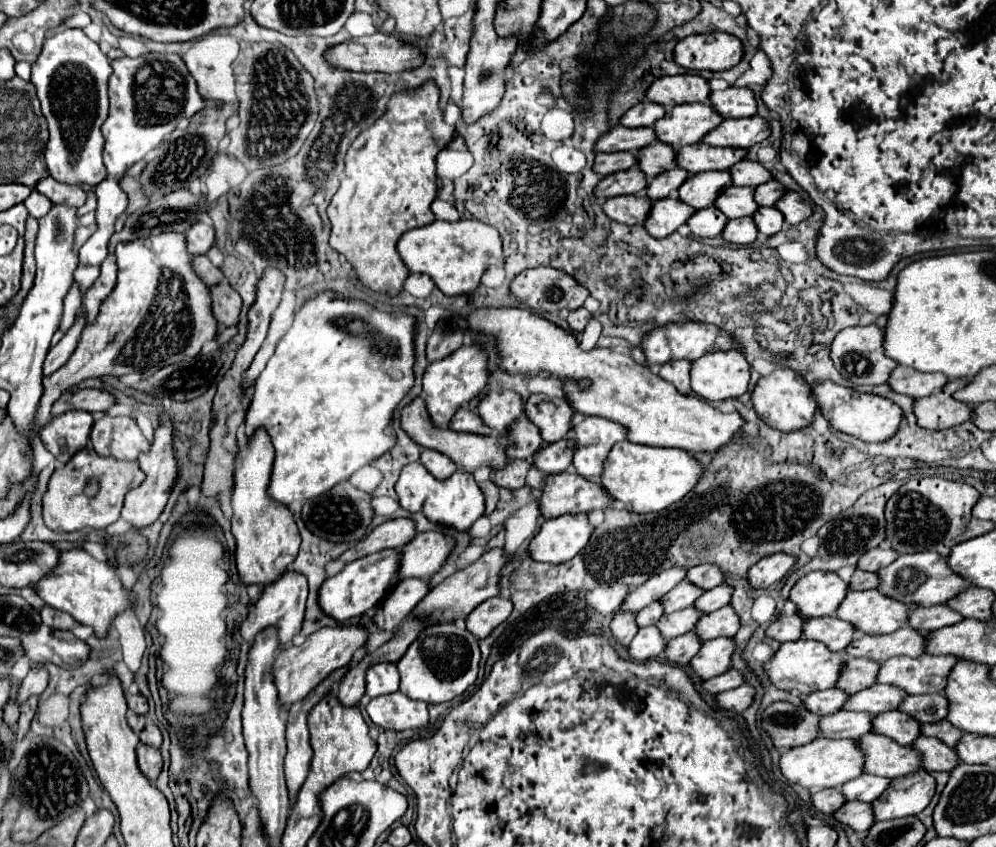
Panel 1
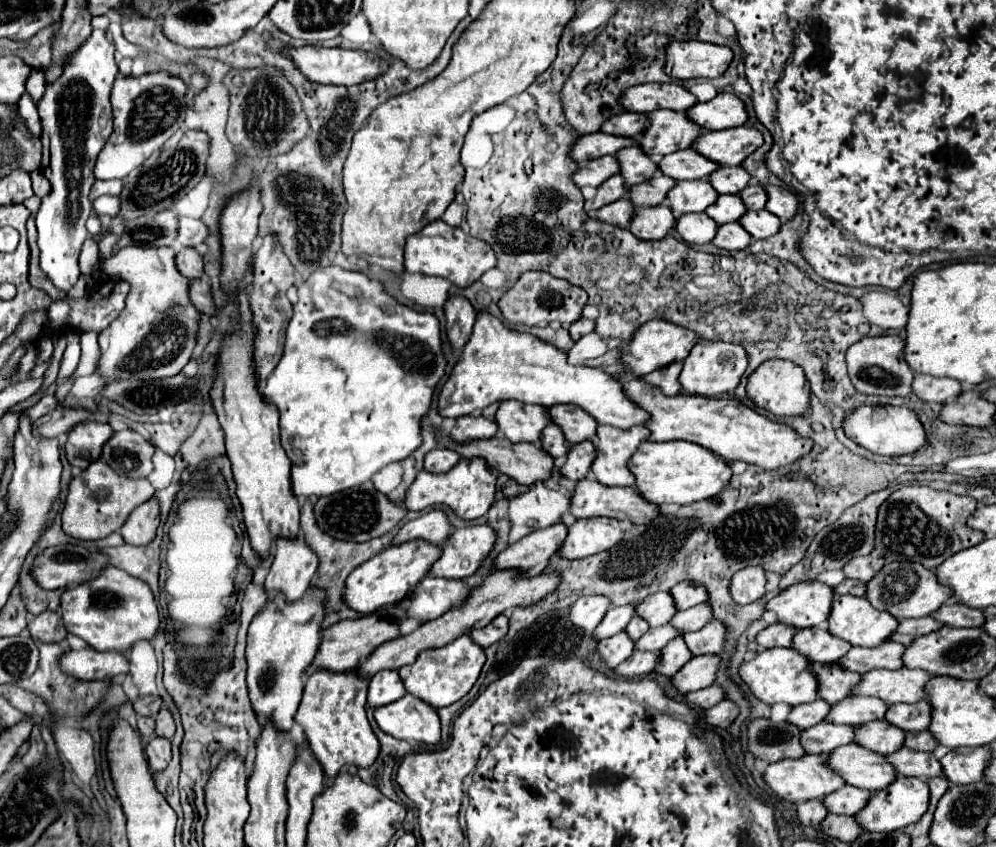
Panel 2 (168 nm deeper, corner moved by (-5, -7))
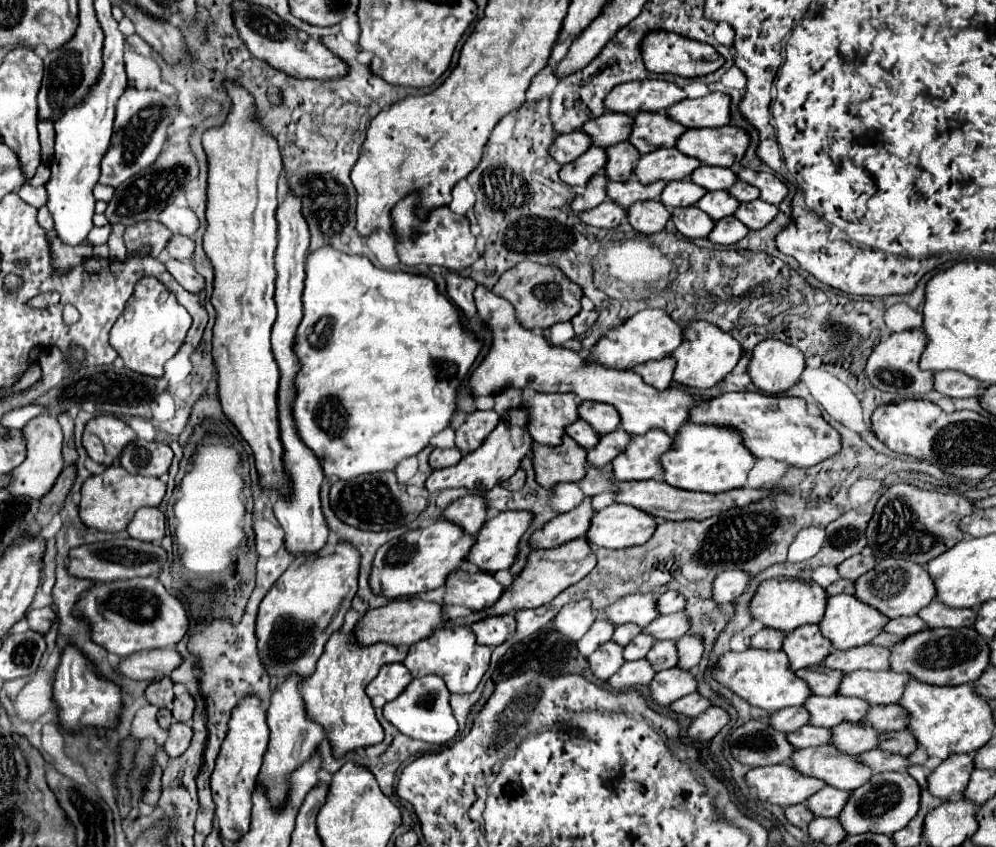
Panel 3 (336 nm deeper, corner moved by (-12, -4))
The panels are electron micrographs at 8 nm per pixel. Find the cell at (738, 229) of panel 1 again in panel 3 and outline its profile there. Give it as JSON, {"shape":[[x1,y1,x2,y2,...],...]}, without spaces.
{"shape":[[730,217,730,219,720,219,714,223,714,229,710,231,708,239,714,245,722,245,722,247,730,247,736,245,740,239,744,239,748,235,748,227,744,223,740,223,738,219]]}

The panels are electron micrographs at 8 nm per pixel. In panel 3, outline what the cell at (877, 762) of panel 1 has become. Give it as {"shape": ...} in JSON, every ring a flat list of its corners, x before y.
{"shape":[[834,745,798,749,792,757,792,767,800,775,816,777,842,791,854,791,862,783,868,783,872,775,870,767,858,763,854,755,842,755]]}

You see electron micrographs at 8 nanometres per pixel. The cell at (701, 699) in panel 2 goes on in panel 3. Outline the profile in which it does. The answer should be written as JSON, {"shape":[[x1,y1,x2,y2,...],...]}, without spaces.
{"shape":[[690,693,690,695,674,701,674,703,670,705,670,711,694,719,694,717,698,717,702,711,706,711,708,707,710,707,710,701,708,701,708,699,704,699,700,693]]}

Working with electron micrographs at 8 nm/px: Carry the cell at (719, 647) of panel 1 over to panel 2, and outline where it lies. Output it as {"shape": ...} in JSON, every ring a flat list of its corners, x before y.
{"shape":[[707,654,695,656,673,676,673,684,683,694,707,688,715,682,719,664,721,664,719,656,707,656]]}

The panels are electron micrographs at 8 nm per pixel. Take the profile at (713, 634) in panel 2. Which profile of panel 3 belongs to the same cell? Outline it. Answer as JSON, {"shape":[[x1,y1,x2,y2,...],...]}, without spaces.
{"shape":[[686,635,682,639,676,641,676,649,678,649,678,665,680,669,692,669,700,663,700,657,704,653,702,647,702,639,696,635]]}

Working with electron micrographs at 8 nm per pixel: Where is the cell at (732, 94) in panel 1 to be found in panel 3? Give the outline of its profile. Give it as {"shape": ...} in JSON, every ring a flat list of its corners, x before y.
{"shape":[[708,93,698,99,684,99,666,109,666,115,684,127,722,127,728,125,730,97]]}

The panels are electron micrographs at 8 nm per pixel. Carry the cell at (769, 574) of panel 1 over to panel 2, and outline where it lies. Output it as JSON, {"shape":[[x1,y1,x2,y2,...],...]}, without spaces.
{"shape":[[761,566,743,568,731,580,731,596,737,604,749,604,765,594,765,570]]}

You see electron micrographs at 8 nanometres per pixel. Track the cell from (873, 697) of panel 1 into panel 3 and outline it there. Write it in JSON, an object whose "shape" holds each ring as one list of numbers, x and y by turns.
{"shape":[[810,695,804,703,810,725,814,727,834,727,842,721,858,723,868,711,868,703,858,697,842,697,842,695,830,695,830,697,818,697]]}

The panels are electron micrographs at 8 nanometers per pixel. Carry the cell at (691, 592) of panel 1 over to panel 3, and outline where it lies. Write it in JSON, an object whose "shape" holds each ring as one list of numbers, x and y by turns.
{"shape":[[650,593,626,595,616,603,612,603,610,607,598,611,598,619,606,619,608,623,614,623,614,625,638,623,640,627,646,627,656,617,658,617,656,595,650,595]]}

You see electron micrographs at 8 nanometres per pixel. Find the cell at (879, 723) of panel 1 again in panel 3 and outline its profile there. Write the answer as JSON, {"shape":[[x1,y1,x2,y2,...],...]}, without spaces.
{"shape":[[840,723,832,727,832,745,848,755,860,755,878,747,878,731,866,723]]}

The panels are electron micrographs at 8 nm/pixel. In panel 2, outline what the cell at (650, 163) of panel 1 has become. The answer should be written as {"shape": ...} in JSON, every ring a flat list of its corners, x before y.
{"shape":[[639,146,623,148,615,156,619,158,619,164,621,164,621,176,629,186,635,186,639,182,645,182,647,178,653,178,655,172,659,170,657,162,647,158,647,154,639,150]]}

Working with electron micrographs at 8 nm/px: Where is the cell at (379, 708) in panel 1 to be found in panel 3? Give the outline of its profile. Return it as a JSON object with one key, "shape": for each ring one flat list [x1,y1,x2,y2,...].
{"shape":[[426,675,426,677,412,679,398,699,384,705,382,713,384,713,384,719,390,721,400,733,412,739,418,739,418,741,432,743,432,745,448,743,458,731,458,723,450,707,450,691,444,679,438,675]]}

